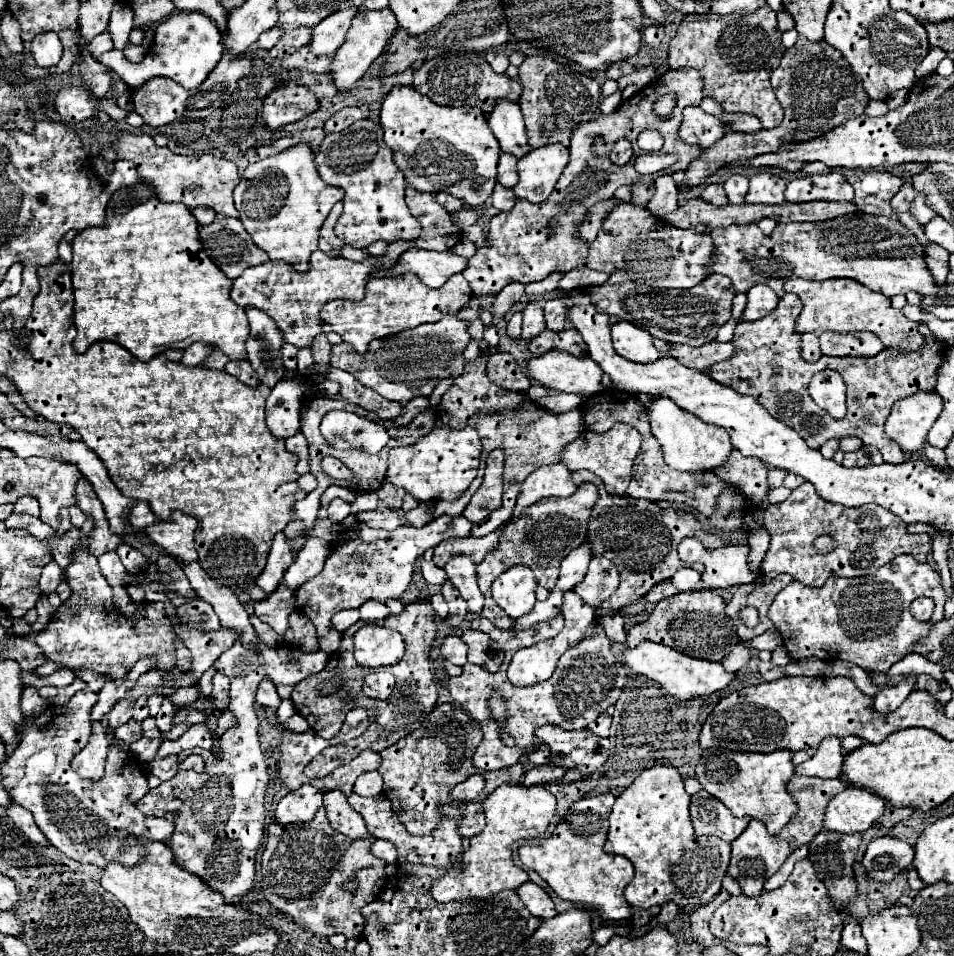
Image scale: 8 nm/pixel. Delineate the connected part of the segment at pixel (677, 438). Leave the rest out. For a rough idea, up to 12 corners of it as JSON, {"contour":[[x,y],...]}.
{"contour":[[666,396],[648,408],[670,468],[712,470],[728,460],[726,430]]}

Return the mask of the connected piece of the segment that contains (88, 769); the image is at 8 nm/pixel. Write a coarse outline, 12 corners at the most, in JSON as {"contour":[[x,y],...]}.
{"contour":[[102,722],[72,760],[74,772],[102,778],[108,746]]}

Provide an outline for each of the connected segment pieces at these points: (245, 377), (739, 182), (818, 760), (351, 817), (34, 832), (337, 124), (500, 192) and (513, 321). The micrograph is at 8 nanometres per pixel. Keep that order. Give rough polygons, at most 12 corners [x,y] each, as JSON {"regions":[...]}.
{"regions":[[[248,360],[228,362],[226,372],[246,386],[256,386],[258,376]],[[732,174],[726,196],[732,204],[742,204],[748,192],[748,178]],[[838,738],[820,744],[816,756],[794,766],[798,776],[838,778],[842,750]],[[340,790],[324,792],[328,822],[336,834],[368,836],[364,818]],[[10,798],[6,814],[34,844],[48,840],[34,824],[30,810]],[[368,104],[344,108],[324,124],[326,132],[342,132],[368,118]],[[504,186],[494,187],[492,206],[500,212],[512,210],[516,194]],[[522,312],[510,318],[506,328],[510,340],[520,338]]]}

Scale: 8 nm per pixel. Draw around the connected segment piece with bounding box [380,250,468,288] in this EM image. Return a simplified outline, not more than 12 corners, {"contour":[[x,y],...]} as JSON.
{"contour":[[408,250],[380,276],[412,272],[440,288],[468,260],[454,252]]}

